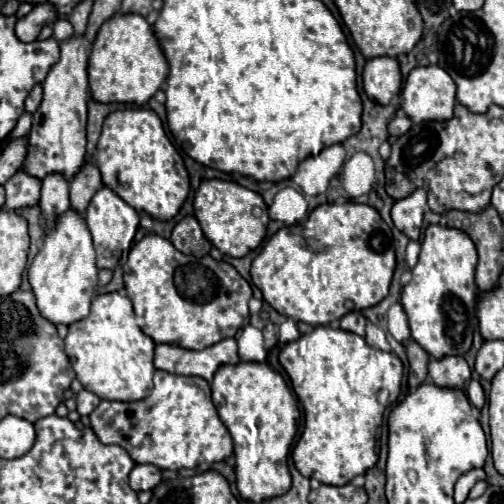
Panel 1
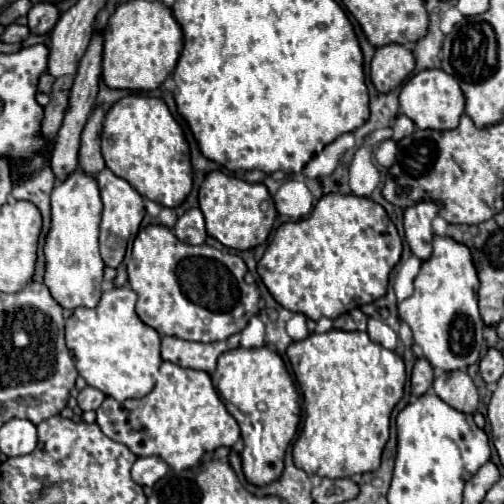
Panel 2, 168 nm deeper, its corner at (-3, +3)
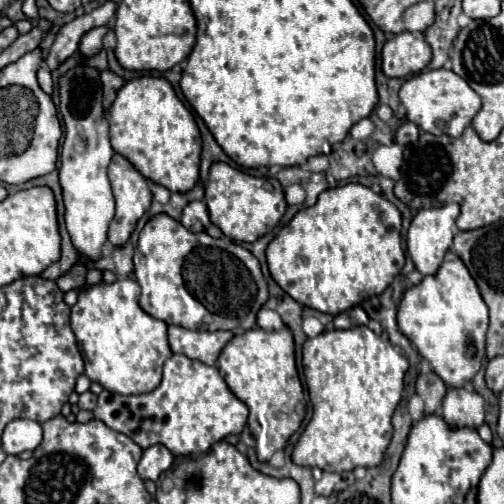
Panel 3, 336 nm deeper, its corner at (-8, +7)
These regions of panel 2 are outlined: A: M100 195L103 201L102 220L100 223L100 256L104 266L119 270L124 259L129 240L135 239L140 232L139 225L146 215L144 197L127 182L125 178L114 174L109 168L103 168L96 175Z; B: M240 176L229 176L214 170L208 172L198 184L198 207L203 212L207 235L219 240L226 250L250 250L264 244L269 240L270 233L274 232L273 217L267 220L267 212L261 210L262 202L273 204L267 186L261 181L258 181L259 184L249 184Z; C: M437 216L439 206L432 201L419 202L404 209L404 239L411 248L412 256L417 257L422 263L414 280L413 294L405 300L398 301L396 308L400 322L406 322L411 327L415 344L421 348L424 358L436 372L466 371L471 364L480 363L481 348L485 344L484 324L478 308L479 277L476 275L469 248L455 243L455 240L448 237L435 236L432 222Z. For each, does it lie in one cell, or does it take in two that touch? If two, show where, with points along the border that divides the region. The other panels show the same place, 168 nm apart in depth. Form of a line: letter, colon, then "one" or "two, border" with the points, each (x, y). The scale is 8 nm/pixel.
A: one
B: one
C: two, border (436, 236), (431, 243), (432, 251), (430, 256), (422, 262)

